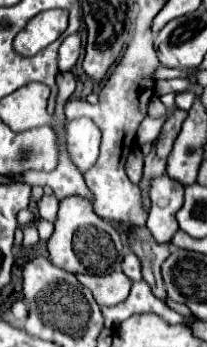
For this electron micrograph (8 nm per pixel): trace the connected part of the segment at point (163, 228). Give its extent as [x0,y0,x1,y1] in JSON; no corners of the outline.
[146,173,184,243]

